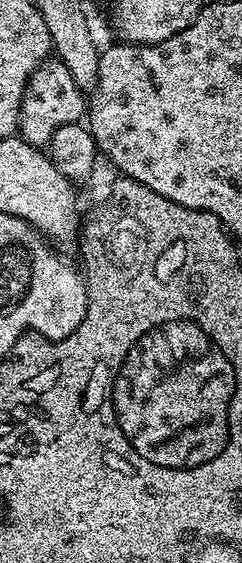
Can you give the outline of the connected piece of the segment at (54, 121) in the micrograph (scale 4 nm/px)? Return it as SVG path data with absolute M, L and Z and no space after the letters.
M48 58L38 64L33 74L27 79L27 85L19 107L17 132L22 139L36 146L46 146L53 138L53 133L63 125L77 124L85 116L85 96L73 82L69 66L57 58Z

